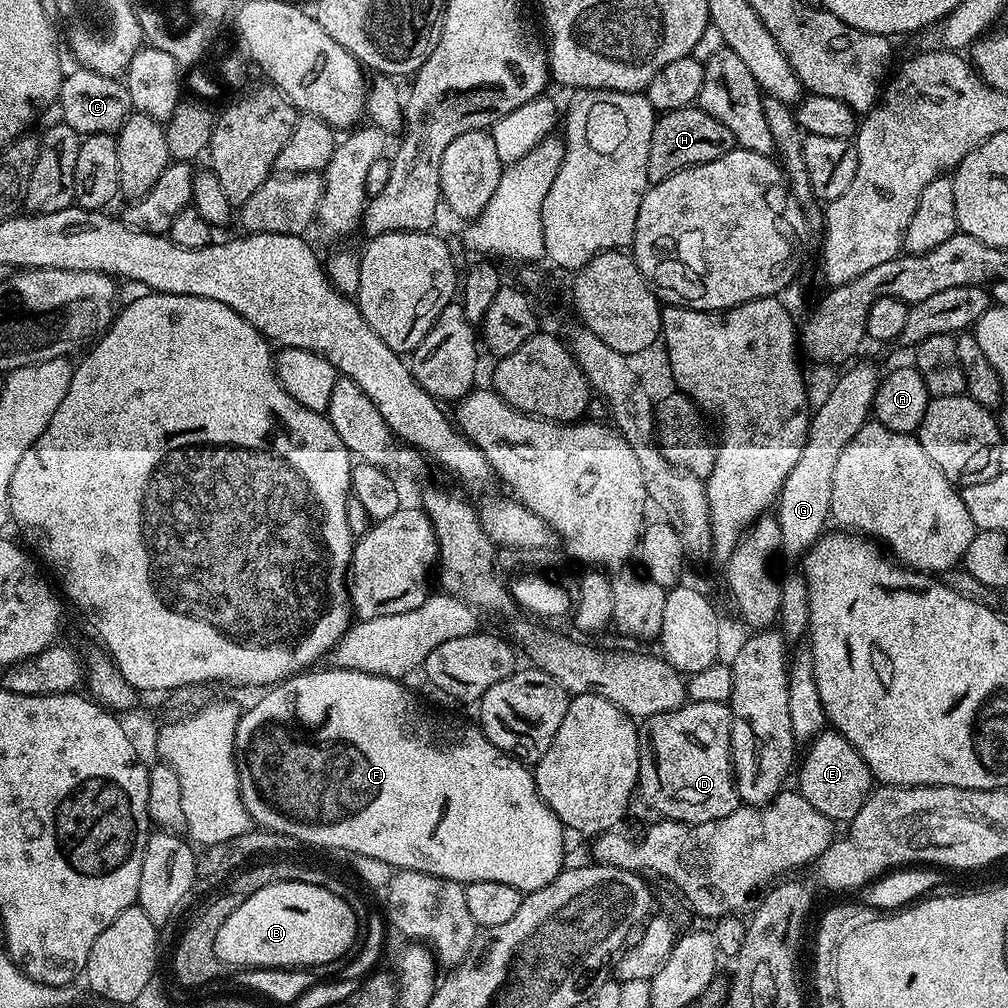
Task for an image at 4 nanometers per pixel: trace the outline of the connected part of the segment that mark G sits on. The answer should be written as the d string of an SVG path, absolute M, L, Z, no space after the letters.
M853 363L845 376L836 380L836 385L828 392L828 397L821 402L812 413L812 421L808 427L808 437L802 446L802 454L798 454L798 462L794 462L794 470L786 474L786 482L782 486L780 495L776 497L774 515L778 522L778 530L782 530L780 552L788 555L790 559L799 561L810 551L819 536L824 535L830 524L832 514L832 491L834 490L834 469L838 466L838 457L842 450L862 430L862 426L869 423L872 403L876 397L876 388L882 379L881 373L876 373L872 364Z

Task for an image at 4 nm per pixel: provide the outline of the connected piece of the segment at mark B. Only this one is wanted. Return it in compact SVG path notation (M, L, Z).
M280 880L241 899L238 910L218 930L216 957L225 965L240 964L241 969L335 965L357 943L356 927L355 911L330 890Z

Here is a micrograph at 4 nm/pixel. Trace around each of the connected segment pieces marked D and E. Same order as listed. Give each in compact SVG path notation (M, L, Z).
M697 700L685 702L678 710L670 710L662 714L643 717L642 739L640 741L640 778L638 781L639 795L644 795L644 800L665 820L676 820L680 824L705 824L714 822L718 818L726 818L738 806L736 794L736 781L732 778L732 751L730 750L730 722L732 710L727 703L698 702Z
M835 730L818 733L805 748L808 749L805 752L803 749L802 759L798 764L798 790L806 798L806 802L810 802L814 810L818 810L818 814L826 814L826 818L833 822L852 821L868 801L868 795L874 791L872 771L868 769L866 762L862 762L862 754L858 754L858 750L854 750L854 746L846 742L842 733Z

